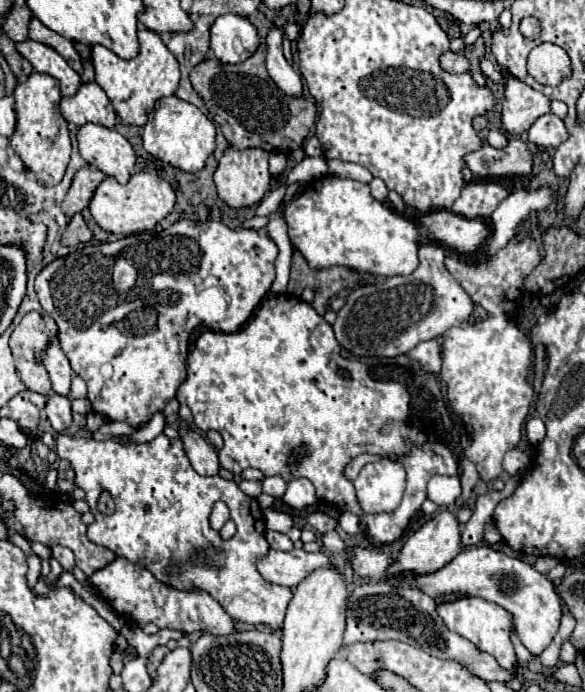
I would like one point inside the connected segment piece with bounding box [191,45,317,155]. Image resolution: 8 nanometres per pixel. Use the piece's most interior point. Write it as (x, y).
(251, 110)

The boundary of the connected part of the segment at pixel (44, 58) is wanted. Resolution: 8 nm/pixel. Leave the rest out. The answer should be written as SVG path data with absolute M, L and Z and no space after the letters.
M29 39L25 43L17 43L17 51L33 65L35 71L55 77L61 83L63 97L73 97L81 87L79 73L73 71L55 49Z

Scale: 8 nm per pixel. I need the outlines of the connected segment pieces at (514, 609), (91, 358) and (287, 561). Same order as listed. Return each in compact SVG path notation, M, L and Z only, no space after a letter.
M491 547L463 549L449 565L445 565L437 573L423 575L423 577L403 577L403 581L411 587L419 587L431 597L445 595L445 593L465 593L501 605L513 615L515 631L521 643L535 657L547 649L547 645L553 641L559 629L561 597L557 595L553 579L545 573L539 573L533 565L509 557L503 551L495 551Z
M179 219L177 223L173 223L169 229L165 229L163 233L151 235L151 233L137 233L137 235L129 235L123 237L115 243L99 243L99 245L85 245L77 251L73 251L67 257L55 259L53 263L49 263L35 279L35 291L37 297L41 301L41 307L55 319L57 327L59 327L59 343L63 353L67 355L73 371L83 377L87 381L89 387L89 401L93 405L93 411L103 413L107 419L111 421L127 421L131 425L141 425L145 421L151 419L151 415L159 409L165 407L165 403L169 399L175 397L177 387L185 381L187 375L187 335L185 335L185 319L189 313L189 303L201 295L201 285L205 283L205 279L209 279L209 275L213 275L213 279L217 281L217 289L223 293L223 311L219 313L219 331L223 333L233 333L239 331L241 325L245 325L249 321L249 317L253 315L253 311L257 309L257 305L261 303L261 299L267 295L267 291L271 289L271 283L275 281L275 259L279 255L279 249L275 245L275 241L269 235L261 235L255 229L229 229L225 223L221 221L191 221L191 219Z
M269 549L269 553L257 559L257 571L265 581L285 587L297 587L297 583L307 577L311 571L329 565L331 561L323 553L307 553L303 549L277 551Z

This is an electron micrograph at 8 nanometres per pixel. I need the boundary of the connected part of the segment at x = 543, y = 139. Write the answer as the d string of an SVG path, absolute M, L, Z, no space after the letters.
M547 113L547 115L539 117L533 123L533 127L529 129L529 141L539 145L539 147L553 147L555 149L565 139L569 139L565 123L553 113Z

